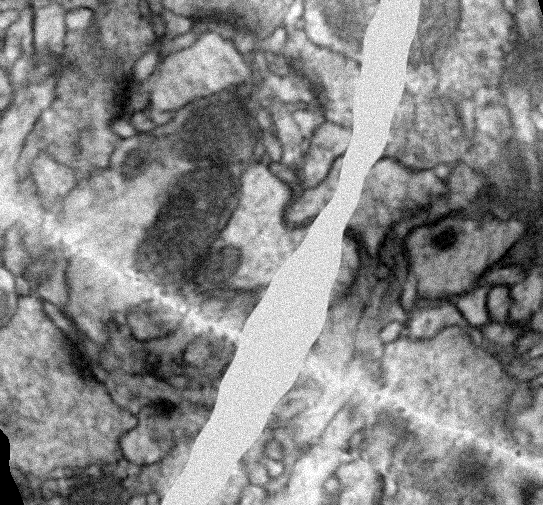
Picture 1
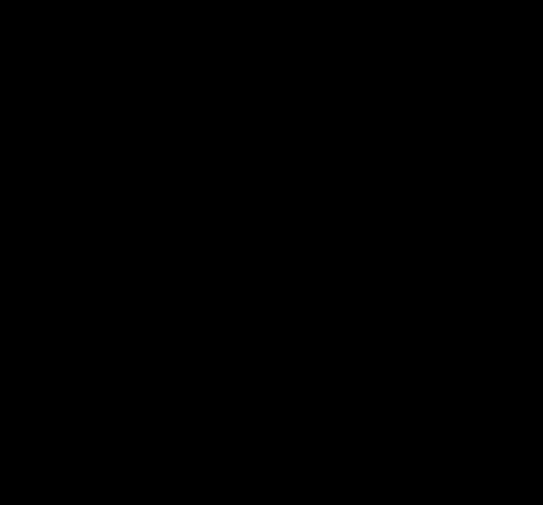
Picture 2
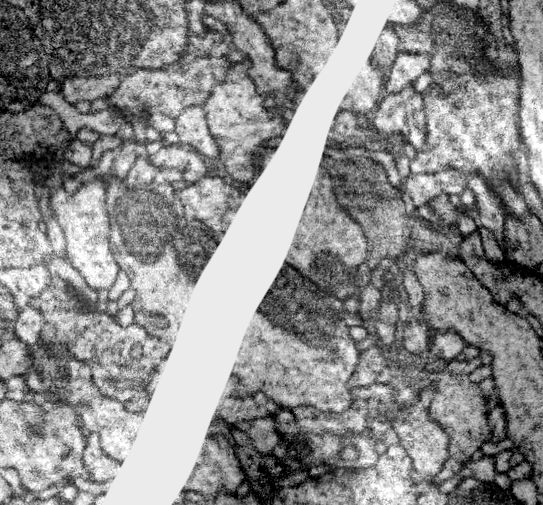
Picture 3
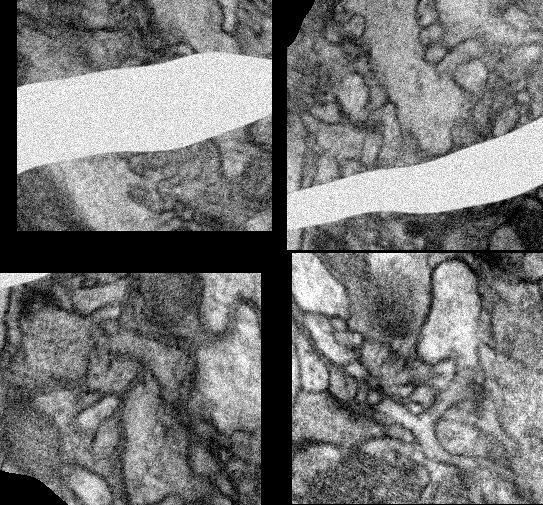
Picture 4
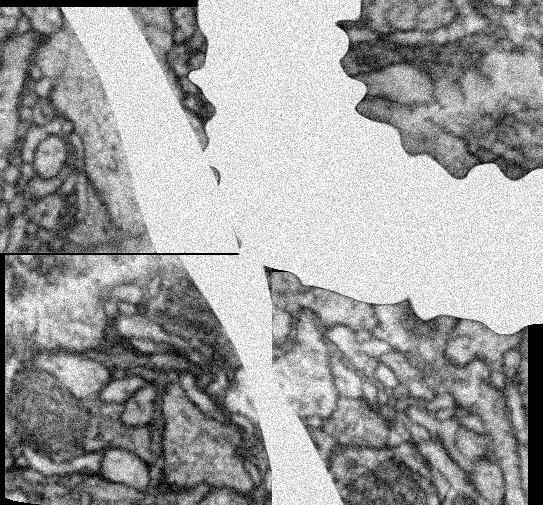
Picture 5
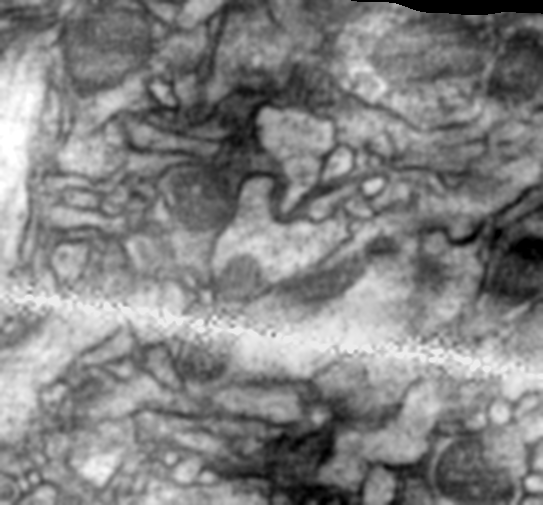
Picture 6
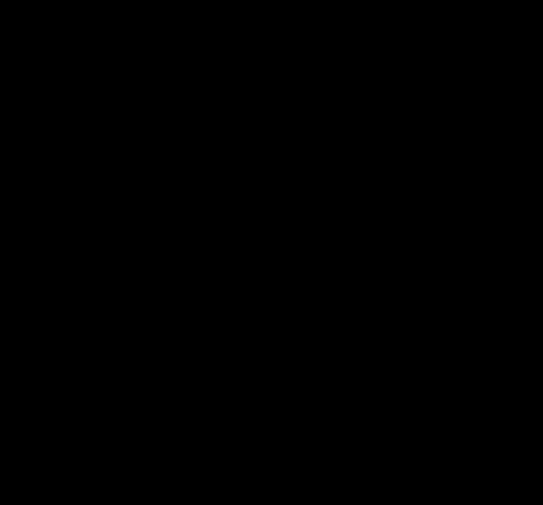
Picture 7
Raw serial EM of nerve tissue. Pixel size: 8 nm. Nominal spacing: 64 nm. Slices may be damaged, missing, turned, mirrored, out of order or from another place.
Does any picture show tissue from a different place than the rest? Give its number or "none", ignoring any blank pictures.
none

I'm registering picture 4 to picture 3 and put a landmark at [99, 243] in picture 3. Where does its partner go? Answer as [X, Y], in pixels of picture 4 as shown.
[442, 304]

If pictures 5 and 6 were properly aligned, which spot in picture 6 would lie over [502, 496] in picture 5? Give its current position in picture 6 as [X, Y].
[540, 133]

